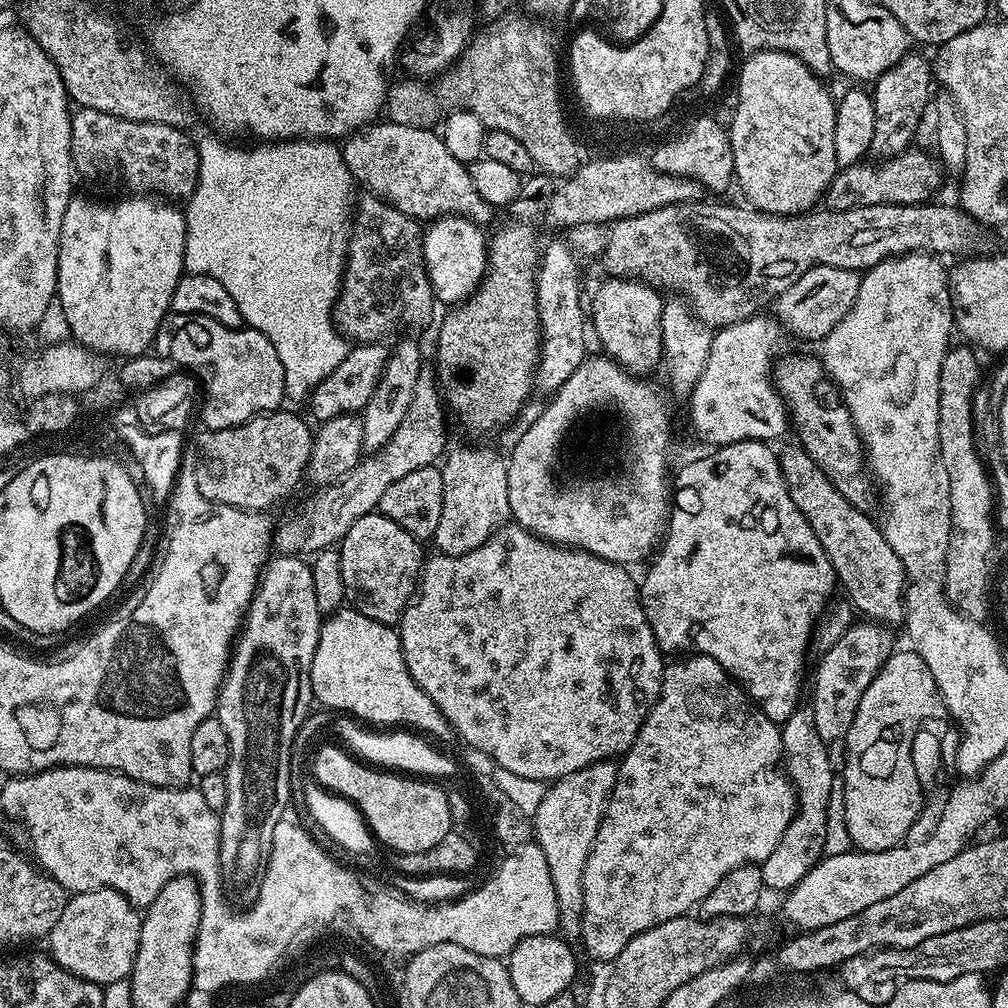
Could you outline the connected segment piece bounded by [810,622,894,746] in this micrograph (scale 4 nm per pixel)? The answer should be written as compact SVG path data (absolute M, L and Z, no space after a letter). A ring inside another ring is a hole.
M853 622L830 646L828 651L819 657L820 665L816 668L816 677L811 677L812 699L810 705L814 712L814 723L819 738L828 746L835 740L843 741L854 722L854 714L858 710L858 702L862 702L862 694L866 694L866 686L874 682L881 666L888 661L894 651L892 636L887 627L875 622ZM864 623L864 624L860 624Z

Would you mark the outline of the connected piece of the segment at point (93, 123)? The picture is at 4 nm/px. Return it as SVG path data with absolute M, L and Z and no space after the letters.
M80 108L71 115L72 167L79 175L81 172L88 180L95 176L121 176L125 186L136 191L133 193L155 194L172 202L191 197L200 173L200 149L194 140L192 144L188 134L174 128L135 124L93 108Z

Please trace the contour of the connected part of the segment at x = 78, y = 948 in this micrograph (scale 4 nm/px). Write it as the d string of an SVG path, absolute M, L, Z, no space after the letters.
M113 888L77 892L67 901L58 922L46 937L47 951L70 974L98 985L127 980L138 954L141 913Z

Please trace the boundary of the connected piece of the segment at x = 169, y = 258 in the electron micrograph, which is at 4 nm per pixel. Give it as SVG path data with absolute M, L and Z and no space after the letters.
M73 198L62 218L56 267L58 308L60 304L64 320L72 331L71 339L83 348L90 348L108 358L143 356L153 347L156 331L165 316L169 315L174 286L178 286L186 272L184 235L188 233L188 225L185 213L168 202L157 202L152 198L132 199L136 200L87 204L84 200Z

